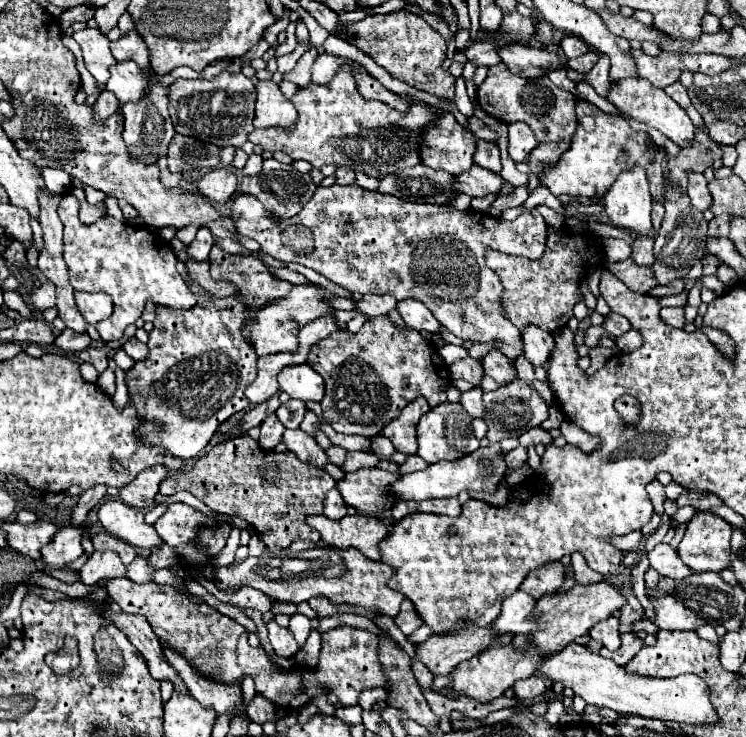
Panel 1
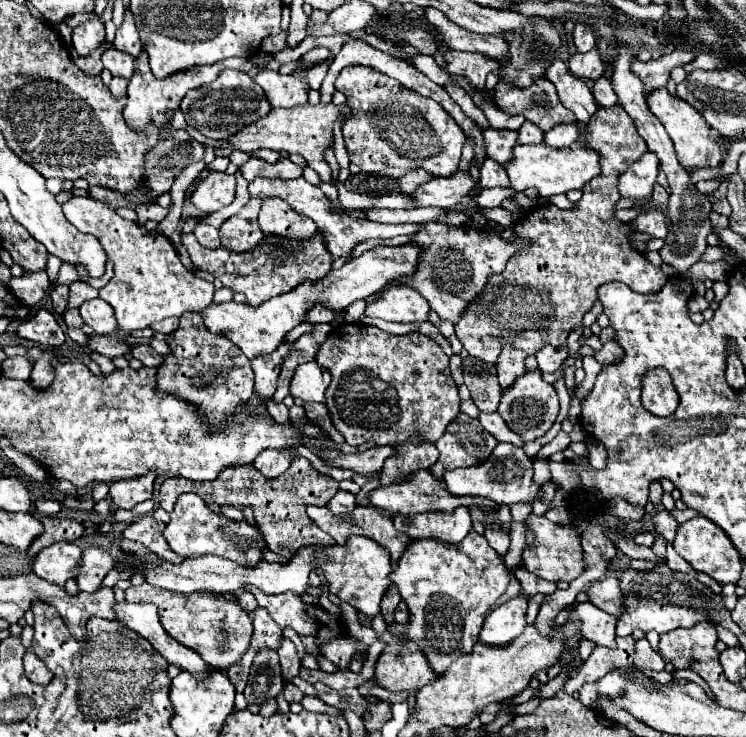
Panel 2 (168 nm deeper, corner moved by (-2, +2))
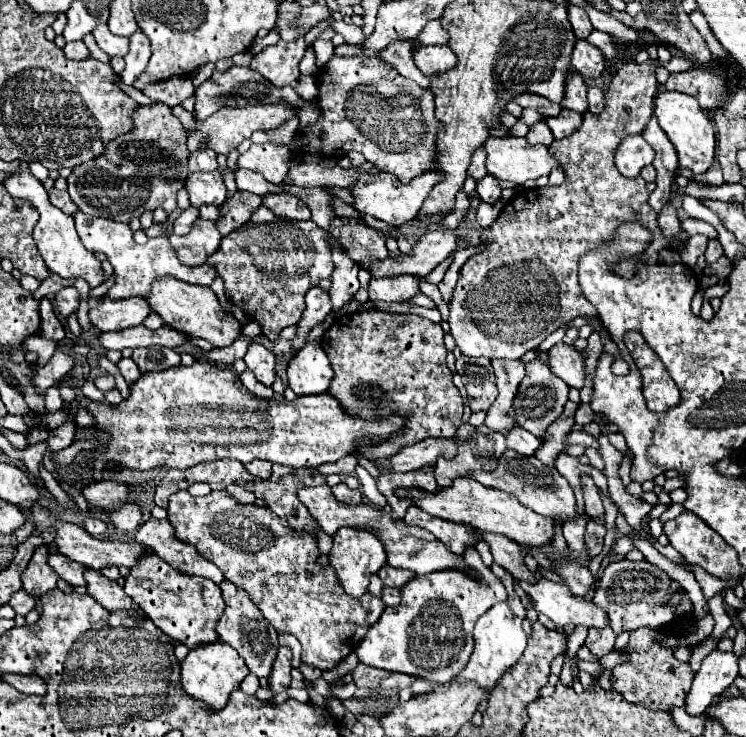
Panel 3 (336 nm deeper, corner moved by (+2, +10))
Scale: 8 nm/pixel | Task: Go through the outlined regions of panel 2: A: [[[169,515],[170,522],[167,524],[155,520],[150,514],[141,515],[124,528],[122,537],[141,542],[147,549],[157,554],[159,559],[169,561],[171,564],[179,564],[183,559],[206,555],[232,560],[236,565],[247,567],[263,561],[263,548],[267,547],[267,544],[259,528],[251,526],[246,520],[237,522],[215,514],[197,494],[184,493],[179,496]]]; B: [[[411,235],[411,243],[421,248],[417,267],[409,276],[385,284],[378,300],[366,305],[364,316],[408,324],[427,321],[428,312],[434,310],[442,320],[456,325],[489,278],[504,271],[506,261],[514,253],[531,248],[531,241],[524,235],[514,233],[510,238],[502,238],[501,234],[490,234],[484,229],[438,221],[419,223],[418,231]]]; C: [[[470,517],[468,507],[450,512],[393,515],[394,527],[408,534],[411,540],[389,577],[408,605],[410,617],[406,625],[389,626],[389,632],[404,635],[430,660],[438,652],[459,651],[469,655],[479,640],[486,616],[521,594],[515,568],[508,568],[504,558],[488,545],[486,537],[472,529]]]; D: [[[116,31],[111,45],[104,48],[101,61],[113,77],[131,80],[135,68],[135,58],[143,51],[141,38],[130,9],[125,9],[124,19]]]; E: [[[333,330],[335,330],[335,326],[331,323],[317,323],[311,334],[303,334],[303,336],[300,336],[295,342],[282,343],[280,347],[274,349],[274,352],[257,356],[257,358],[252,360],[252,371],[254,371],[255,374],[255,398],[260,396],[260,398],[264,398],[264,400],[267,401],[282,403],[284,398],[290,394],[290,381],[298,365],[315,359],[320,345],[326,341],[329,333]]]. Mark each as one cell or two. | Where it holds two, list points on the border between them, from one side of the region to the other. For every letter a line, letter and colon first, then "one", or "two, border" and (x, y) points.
A: two, border (166, 524), (162, 531), (163, 538), (183, 558)
B: two, border (383, 290), (398, 284), (407, 285), (415, 289), (431, 309)
C: two, border (472, 530), (458, 543), (445, 543), (433, 536), (411, 539)
D: two, border (110, 46), (112, 45), (121, 51), (125, 51), (134, 58)
E: two, border (294, 342), (289, 354), (281, 364), (277, 386), (271, 395), (271, 400)

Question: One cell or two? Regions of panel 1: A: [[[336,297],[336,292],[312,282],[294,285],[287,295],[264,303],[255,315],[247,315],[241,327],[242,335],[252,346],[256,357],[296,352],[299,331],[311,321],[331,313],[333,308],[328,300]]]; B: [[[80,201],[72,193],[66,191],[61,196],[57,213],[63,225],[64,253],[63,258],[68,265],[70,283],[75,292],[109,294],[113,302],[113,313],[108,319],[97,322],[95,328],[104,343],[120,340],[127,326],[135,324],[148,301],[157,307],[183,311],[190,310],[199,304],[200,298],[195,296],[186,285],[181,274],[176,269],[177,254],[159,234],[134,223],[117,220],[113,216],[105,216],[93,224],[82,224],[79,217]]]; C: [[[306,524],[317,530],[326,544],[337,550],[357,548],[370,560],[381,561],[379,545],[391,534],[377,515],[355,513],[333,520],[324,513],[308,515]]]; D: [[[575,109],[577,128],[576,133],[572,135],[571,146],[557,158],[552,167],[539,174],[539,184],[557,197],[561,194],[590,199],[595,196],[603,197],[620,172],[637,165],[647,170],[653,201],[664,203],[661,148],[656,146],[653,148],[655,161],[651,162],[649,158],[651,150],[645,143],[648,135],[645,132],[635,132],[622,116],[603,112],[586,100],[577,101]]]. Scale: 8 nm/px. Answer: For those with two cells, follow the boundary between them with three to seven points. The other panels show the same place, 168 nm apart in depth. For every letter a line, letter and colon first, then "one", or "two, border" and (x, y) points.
A: one
B: one
C: one
D: one

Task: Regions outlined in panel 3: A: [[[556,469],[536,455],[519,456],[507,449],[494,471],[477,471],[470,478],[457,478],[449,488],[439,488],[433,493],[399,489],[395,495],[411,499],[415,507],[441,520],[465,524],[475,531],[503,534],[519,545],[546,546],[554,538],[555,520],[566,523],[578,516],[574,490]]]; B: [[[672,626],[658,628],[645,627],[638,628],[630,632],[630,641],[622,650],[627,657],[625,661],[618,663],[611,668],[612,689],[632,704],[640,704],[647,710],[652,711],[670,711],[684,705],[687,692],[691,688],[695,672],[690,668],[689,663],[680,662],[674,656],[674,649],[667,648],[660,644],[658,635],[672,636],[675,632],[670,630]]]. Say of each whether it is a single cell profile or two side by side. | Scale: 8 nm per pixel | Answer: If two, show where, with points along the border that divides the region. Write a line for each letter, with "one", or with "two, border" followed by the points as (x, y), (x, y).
A: two, border (470, 478), (479, 481), (483, 485), (512, 494), (523, 505), (554, 520)
B: one

